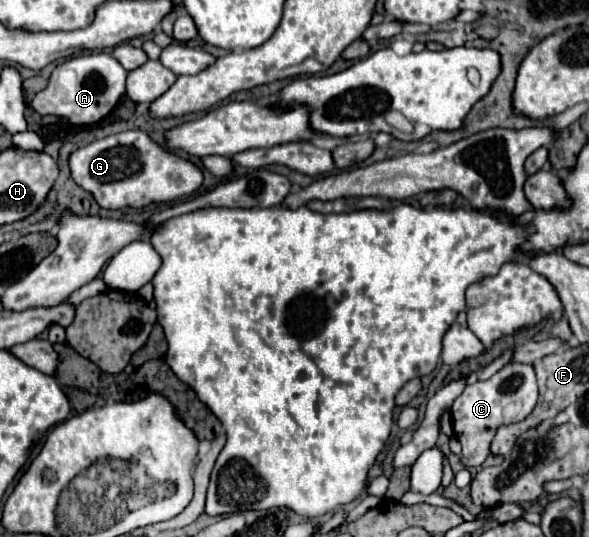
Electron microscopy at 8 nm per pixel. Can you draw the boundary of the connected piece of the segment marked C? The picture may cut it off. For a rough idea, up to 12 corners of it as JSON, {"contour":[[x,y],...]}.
{"contour":[[509,364],[451,406],[465,468],[537,404],[533,366]]}

